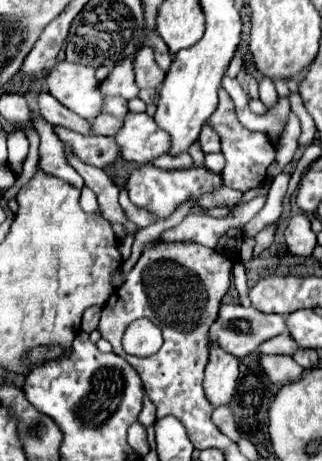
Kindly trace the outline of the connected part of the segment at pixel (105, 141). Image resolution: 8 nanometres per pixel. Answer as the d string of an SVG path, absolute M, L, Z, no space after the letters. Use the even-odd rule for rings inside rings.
M56 127L56 133L60 141L68 143L84 163L104 167L120 155L120 149L116 149L118 145L114 137L80 135L80 133L72 133L72 129L58 129L58 127Z

